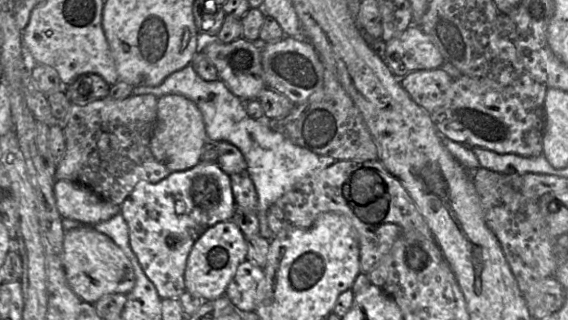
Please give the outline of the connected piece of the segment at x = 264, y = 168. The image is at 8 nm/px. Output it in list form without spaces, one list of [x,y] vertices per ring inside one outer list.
[[[190,65],[171,73],[157,86],[135,86],[133,88],[132,95],[143,94],[152,94],[157,98],[168,94],[179,94],[190,99],[202,114],[208,140],[226,141],[241,151],[258,194],[257,217],[260,234],[270,242],[275,238],[268,223],[270,206],[291,190],[298,181],[336,161],[333,157],[316,154],[293,143],[270,129],[266,120],[253,119],[246,111],[247,101],[234,95],[220,79],[203,80]]]

